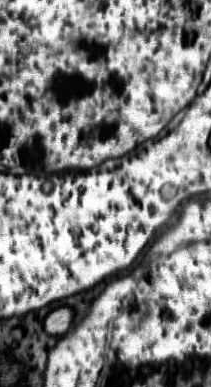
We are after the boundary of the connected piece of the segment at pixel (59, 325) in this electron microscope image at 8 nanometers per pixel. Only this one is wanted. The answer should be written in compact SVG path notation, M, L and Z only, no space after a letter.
M58 307L50 311L44 319L44 331L52 337L64 335L72 325L72 309L70 307Z

